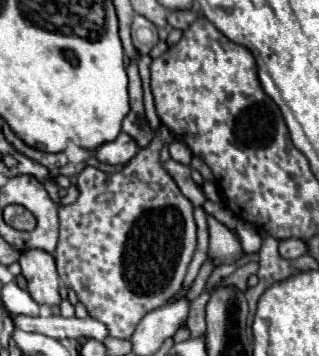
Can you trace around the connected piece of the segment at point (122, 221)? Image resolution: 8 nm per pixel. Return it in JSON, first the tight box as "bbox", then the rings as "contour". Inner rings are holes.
{"bbox":[54,125,196,339],"contour":[[[160,125],[150,147],[142,149],[122,167],[122,171],[104,173],[96,167],[86,167],[78,175],[78,199],[72,205],[60,207],[60,239],[54,253],[58,275],[70,289],[76,291],[90,317],[106,323],[110,335],[118,339],[130,339],[136,325],[148,311],[162,307],[174,295],[178,295],[186,269],[196,251],[194,207],[180,193],[174,179],[168,175],[168,171],[164,171],[164,165],[158,159],[160,149],[170,141],[170,129]]]}

